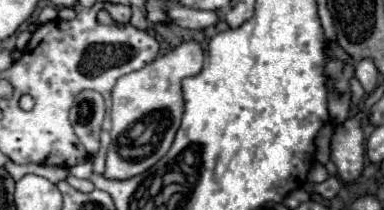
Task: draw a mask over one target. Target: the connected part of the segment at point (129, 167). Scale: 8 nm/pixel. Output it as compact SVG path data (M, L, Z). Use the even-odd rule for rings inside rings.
M184 41L166 55L160 55L148 67L120 77L112 89L112 129L106 151L106 177L128 179L144 173L160 161L180 129L184 115L182 79L200 73L204 65L204 51L198 41ZM130 139L130 141L124 141Z

